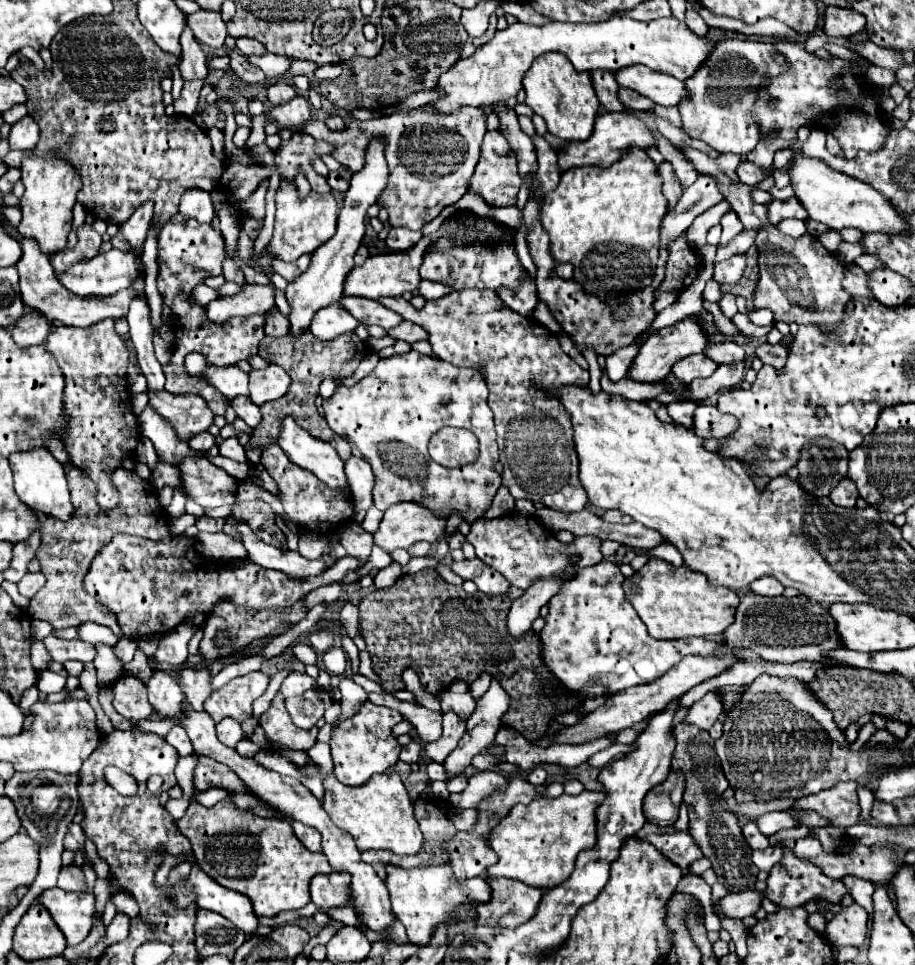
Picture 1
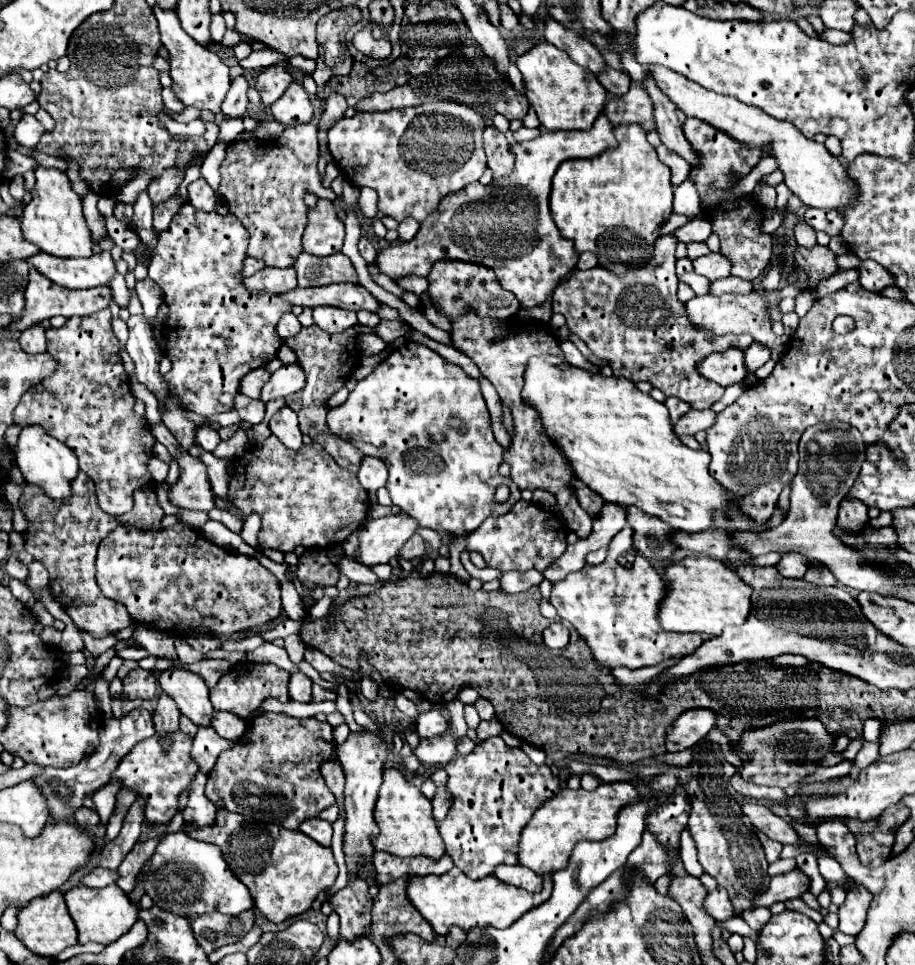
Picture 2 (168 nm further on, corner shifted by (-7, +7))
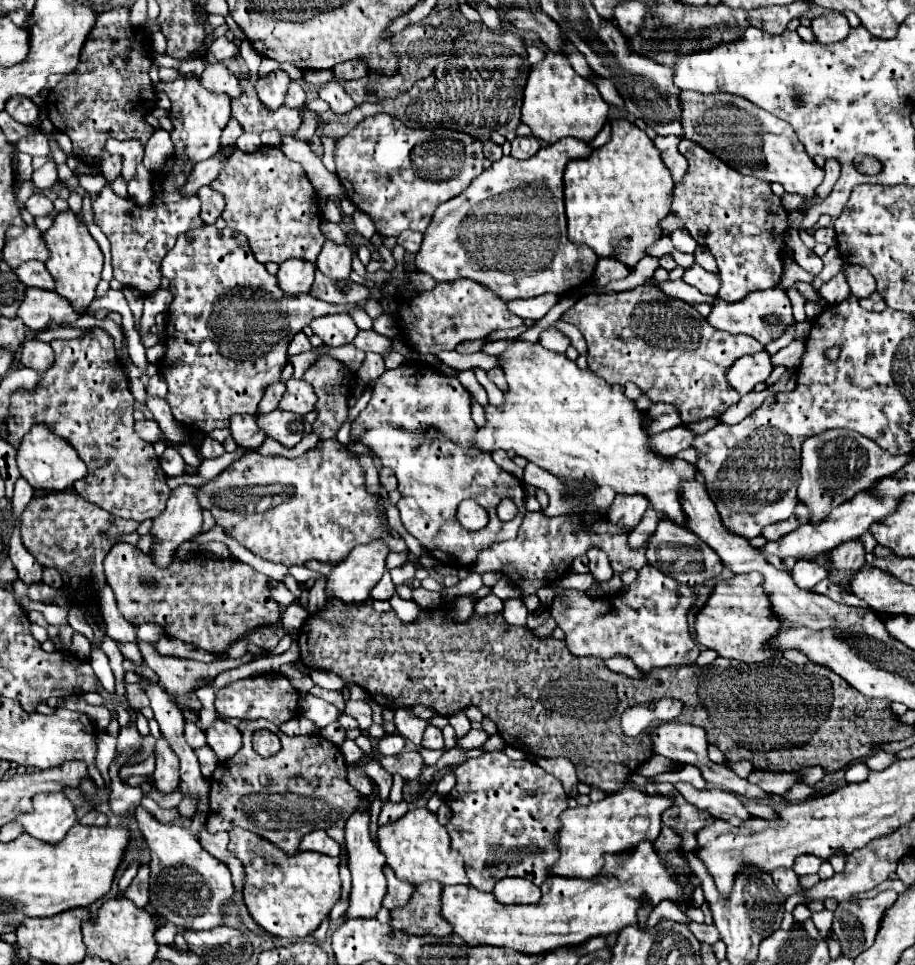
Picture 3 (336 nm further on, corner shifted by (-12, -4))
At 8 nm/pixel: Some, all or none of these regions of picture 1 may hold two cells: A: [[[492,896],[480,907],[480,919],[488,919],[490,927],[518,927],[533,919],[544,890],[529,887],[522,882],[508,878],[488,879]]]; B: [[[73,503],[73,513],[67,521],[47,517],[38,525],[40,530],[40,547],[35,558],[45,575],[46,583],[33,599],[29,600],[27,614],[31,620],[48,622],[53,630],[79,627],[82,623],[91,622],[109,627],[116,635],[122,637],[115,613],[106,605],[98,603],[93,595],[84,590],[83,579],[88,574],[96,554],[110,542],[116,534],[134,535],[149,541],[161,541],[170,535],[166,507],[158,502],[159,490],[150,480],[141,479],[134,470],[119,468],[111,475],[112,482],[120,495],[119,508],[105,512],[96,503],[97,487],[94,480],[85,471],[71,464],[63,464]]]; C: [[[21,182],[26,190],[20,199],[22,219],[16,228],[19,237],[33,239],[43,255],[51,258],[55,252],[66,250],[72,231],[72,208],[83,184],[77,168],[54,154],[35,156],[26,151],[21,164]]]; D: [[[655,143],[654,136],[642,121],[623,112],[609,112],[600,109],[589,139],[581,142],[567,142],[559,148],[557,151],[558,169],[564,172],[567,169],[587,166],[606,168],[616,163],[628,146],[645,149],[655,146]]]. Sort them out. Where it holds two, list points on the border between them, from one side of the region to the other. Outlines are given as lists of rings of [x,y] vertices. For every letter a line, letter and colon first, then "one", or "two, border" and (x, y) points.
A: one
B: one
C: one
D: one

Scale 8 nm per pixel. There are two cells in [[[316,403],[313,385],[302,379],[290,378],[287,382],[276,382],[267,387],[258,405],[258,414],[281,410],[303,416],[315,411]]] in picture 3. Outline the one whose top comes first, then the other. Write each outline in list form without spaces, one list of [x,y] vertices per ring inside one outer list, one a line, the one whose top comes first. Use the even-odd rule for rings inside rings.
[[[290,378],[285,384],[286,391],[279,403],[279,410],[301,416],[315,411],[317,397],[313,385],[302,379],[293,378]]]
[[[276,382],[268,386],[262,402],[258,405],[258,414],[268,414],[271,411],[279,410],[279,403],[281,403],[285,391],[285,382]]]

